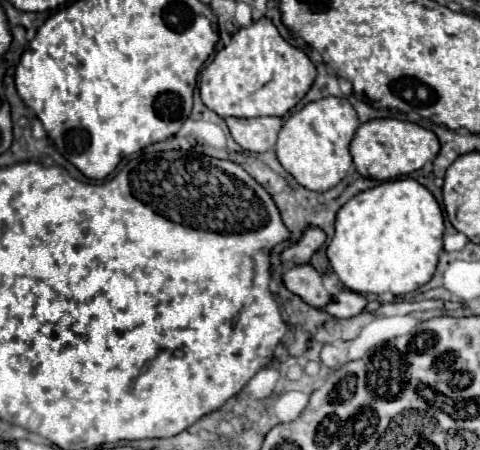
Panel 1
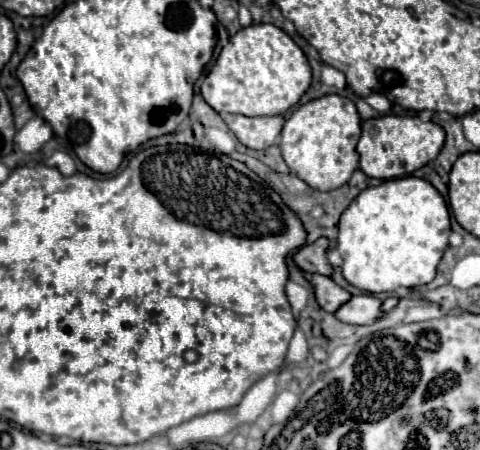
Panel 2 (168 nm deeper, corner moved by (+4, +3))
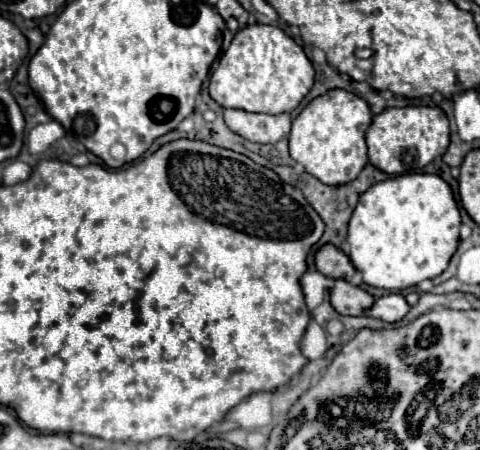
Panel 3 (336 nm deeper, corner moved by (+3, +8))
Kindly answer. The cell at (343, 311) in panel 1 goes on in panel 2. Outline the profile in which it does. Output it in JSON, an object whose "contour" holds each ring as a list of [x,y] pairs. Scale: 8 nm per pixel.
{"contour":[[[354,295],[350,301],[340,305],[334,313],[336,319],[342,323],[356,323],[356,325],[370,325],[380,315],[380,299],[372,295]]]}

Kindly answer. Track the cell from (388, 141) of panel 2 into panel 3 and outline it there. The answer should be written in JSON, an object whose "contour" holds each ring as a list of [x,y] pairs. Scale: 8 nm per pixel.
{"contour":[[[437,106],[387,108],[373,118],[367,130],[369,162],[387,174],[421,172],[437,156],[443,156],[447,146],[449,146],[449,118]]]}

